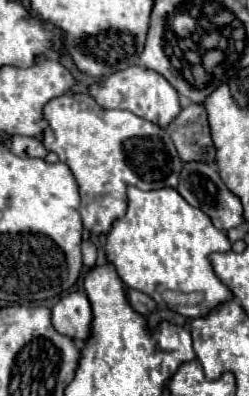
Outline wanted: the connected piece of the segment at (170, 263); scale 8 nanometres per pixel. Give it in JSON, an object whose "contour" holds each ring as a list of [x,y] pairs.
{"contour":[[[127,187],[127,213],[117,219],[107,235],[105,253],[107,261],[111,261],[123,279],[123,283],[131,289],[151,295],[161,307],[161,291],[175,289],[181,293],[203,291],[205,299],[193,307],[175,307],[183,317],[199,317],[203,309],[211,309],[211,305],[219,305],[219,301],[229,301],[231,291],[215,271],[207,257],[215,251],[229,251],[231,243],[223,231],[219,231],[209,215],[201,209],[189,205],[173,187],[141,191],[137,187]]]}

